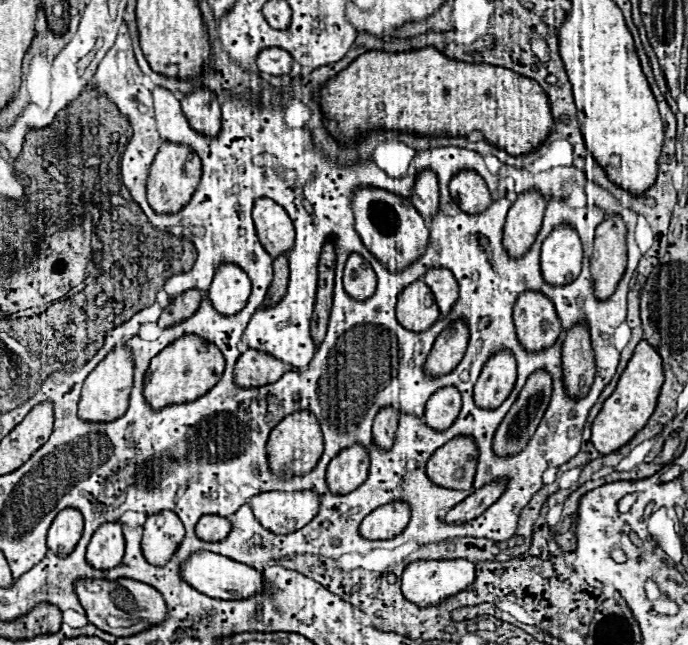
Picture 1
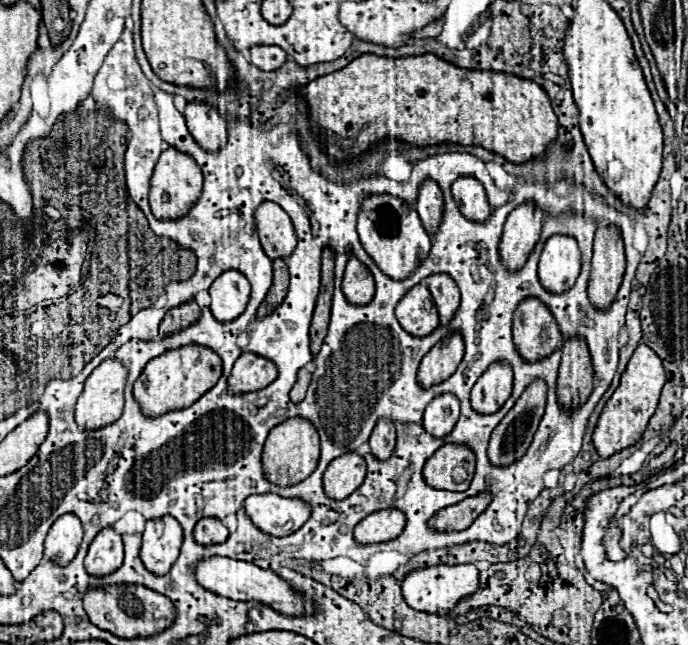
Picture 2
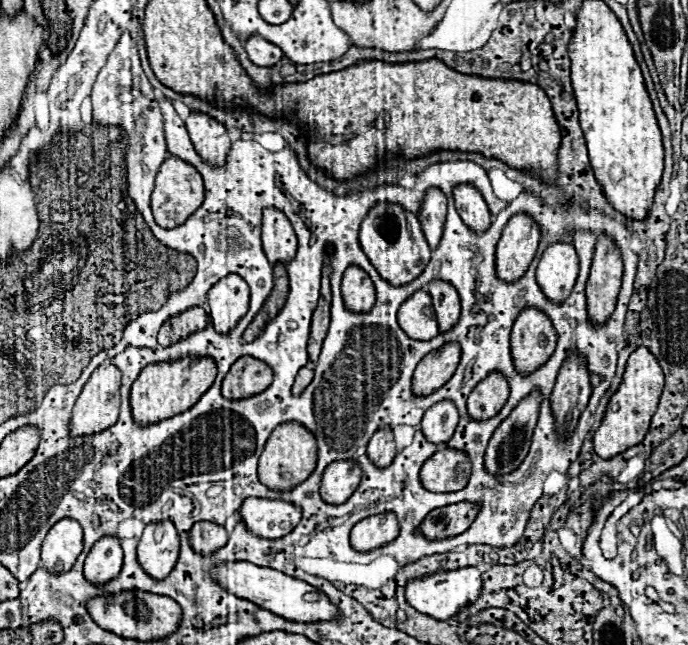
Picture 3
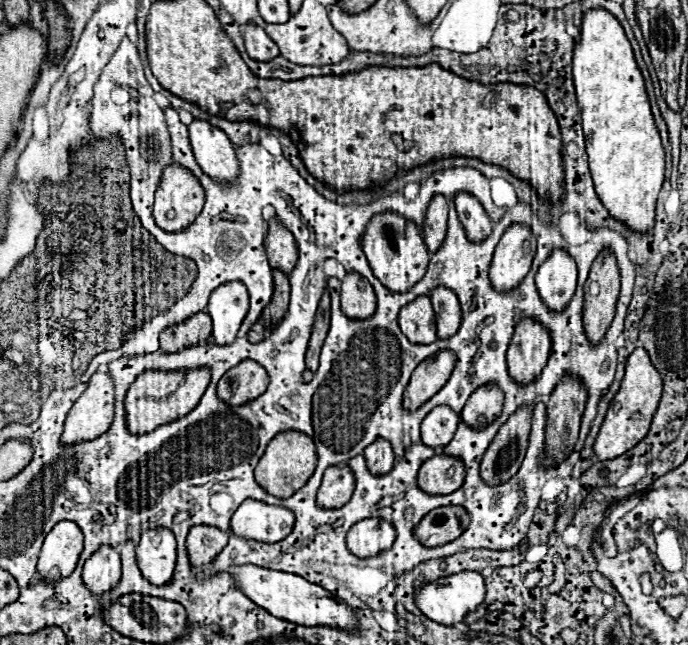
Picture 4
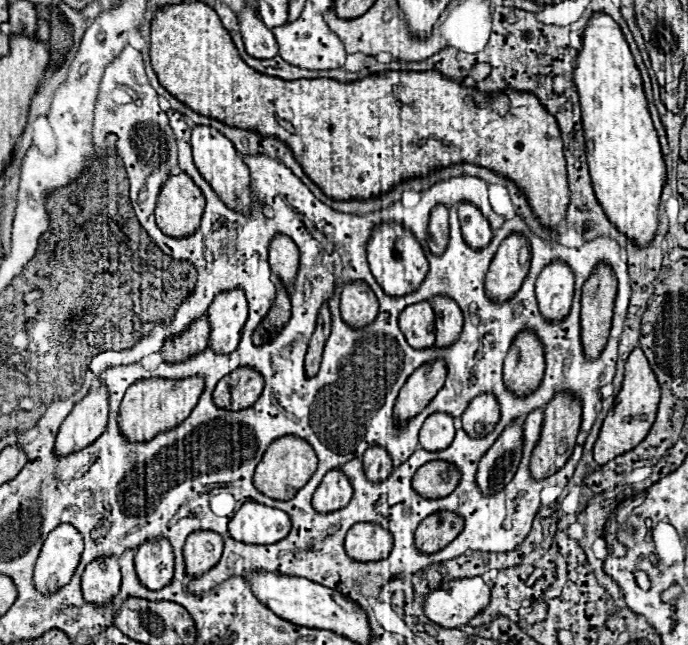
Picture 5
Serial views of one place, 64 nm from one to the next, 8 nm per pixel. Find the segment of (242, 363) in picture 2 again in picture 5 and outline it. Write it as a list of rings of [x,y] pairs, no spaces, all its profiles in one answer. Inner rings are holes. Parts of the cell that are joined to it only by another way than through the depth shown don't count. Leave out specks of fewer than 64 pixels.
[[[240,366],[216,384],[212,400],[220,408],[240,410],[252,406],[262,394],[262,390],[264,376],[250,366]]]

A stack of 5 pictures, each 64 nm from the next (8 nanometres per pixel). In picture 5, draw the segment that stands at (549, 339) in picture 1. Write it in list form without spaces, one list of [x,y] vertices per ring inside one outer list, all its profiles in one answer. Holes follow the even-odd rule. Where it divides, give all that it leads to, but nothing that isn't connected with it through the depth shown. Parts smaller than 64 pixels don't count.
[[[522,330],[504,360],[504,382],[516,396],[526,396],[540,386],[544,376],[544,344],[534,330]]]

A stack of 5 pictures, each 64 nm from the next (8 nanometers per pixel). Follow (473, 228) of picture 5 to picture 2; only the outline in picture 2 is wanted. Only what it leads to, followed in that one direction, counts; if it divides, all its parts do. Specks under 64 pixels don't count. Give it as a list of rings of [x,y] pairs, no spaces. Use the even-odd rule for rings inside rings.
[[[460,176],[452,184],[452,196],[460,212],[470,220],[486,220],[490,216],[490,206],[484,186],[472,176]]]

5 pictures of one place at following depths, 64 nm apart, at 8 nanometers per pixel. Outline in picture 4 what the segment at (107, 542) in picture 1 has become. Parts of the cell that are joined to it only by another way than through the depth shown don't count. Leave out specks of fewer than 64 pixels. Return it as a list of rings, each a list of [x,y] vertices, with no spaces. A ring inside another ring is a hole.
[[[104,544],[100,546],[84,564],[82,572],[84,584],[94,592],[106,592],[116,586],[120,580],[120,552],[116,546]]]

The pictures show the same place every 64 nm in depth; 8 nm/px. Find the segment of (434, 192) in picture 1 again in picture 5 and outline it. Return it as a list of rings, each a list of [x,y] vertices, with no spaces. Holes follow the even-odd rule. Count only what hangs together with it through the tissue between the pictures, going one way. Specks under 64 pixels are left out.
[[[438,204],[428,220],[428,248],[432,254],[440,256],[448,244],[448,208]]]

